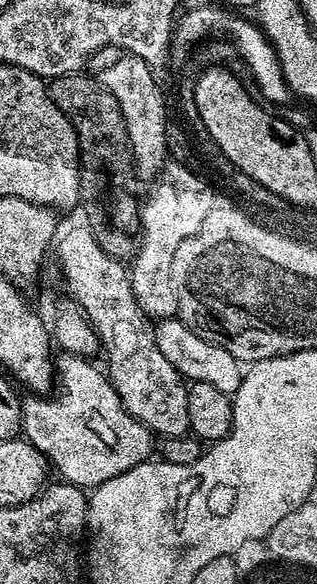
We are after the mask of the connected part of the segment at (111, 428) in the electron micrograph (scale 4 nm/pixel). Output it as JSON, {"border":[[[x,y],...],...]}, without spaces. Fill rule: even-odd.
{"border":[[[59,354],[53,398],[21,400],[25,438],[52,464],[53,470],[55,467],[62,474],[59,476],[65,482],[83,489],[99,487],[120,473],[128,473],[128,469],[147,462],[156,451],[155,436],[124,406],[107,374],[90,363],[93,362],[89,358],[80,355]]]}

